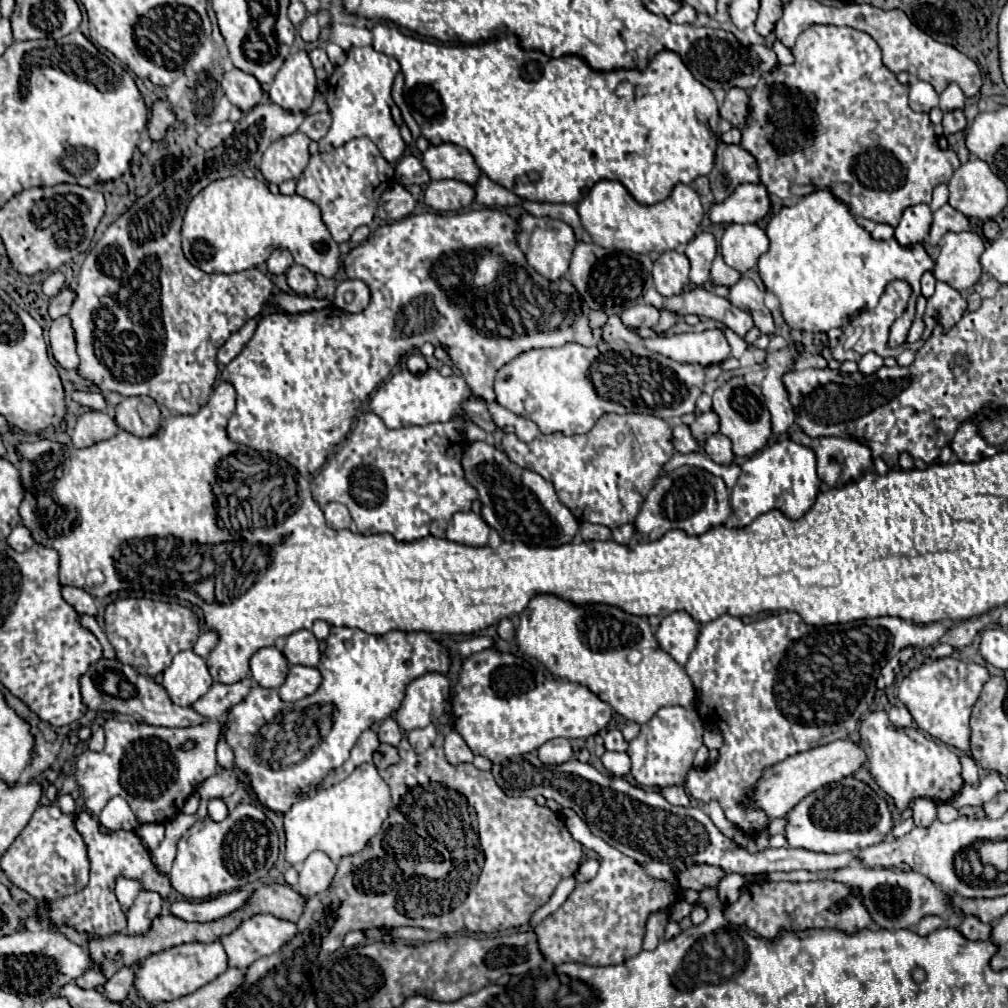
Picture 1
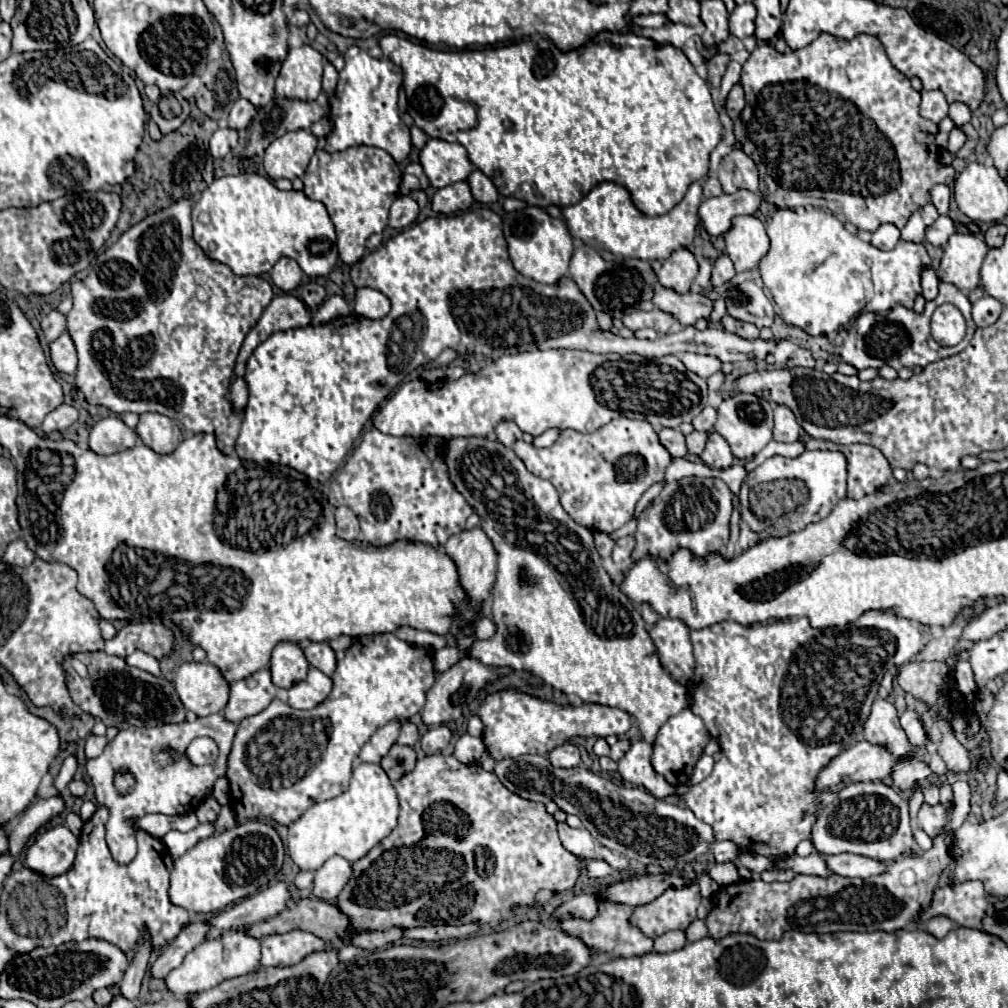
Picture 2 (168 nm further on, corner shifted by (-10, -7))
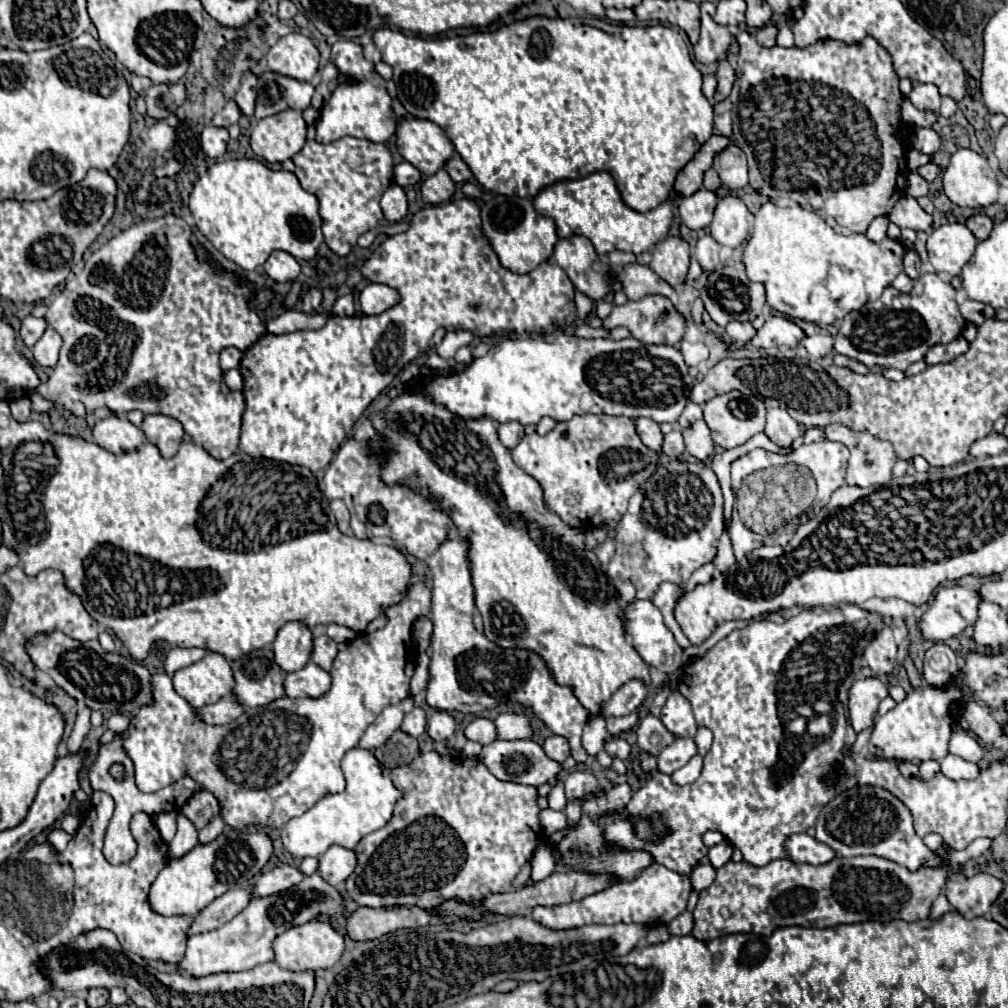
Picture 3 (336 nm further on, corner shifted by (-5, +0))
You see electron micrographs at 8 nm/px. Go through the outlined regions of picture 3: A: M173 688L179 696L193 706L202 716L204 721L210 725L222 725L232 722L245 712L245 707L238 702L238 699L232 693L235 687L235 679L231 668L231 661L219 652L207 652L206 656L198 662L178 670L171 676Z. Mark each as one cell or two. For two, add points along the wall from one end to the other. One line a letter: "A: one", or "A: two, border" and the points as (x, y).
A: two, border (231, 693), (214, 703), (197, 710)

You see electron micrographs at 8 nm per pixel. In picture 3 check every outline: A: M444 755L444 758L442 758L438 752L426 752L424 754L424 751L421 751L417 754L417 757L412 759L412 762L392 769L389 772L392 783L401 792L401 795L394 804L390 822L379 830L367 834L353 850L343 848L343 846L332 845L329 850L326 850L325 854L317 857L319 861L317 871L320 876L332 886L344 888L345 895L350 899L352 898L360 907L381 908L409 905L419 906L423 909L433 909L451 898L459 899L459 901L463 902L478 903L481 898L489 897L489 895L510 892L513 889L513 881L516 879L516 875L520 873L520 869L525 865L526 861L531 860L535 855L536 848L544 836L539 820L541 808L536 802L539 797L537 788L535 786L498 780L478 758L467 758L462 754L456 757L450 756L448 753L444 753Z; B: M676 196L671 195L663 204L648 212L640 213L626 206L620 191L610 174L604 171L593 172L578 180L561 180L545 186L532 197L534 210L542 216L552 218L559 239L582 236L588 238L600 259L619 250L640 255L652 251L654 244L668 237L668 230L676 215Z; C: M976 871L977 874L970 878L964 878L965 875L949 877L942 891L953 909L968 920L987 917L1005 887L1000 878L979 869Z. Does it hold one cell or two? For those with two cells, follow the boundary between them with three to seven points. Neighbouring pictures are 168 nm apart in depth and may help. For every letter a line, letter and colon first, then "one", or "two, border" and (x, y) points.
A: two, border (353, 850), (356, 857), (356, 865), (346, 878), (344, 887)
B: one
C: one

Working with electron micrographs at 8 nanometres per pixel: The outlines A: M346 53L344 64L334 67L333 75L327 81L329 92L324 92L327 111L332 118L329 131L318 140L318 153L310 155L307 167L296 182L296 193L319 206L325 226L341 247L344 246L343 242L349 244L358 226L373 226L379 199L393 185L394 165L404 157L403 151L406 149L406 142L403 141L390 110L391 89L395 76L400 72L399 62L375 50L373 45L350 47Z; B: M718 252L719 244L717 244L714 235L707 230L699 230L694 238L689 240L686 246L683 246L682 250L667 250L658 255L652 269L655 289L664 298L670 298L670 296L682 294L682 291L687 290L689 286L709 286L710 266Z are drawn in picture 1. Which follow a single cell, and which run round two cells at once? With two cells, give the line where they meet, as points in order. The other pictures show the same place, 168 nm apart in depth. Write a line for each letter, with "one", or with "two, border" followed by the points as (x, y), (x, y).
A: two, border (318, 151), (329, 151), (350, 139), (366, 136), (380, 153), (390, 163), (394, 164)
B: two, border (682, 249), (682, 252), (689, 260), (688, 280), (691, 285)

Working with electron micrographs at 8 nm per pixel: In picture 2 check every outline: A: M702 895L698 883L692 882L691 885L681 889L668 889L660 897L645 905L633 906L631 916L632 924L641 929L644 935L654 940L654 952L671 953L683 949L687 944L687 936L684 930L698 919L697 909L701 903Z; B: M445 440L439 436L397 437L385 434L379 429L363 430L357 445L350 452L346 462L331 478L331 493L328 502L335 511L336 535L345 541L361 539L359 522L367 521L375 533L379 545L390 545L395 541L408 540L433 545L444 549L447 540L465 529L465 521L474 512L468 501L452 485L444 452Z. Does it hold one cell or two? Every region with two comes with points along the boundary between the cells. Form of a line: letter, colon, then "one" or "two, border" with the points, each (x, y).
A: two, border (683, 930), (667, 930), (654, 940)
B: two, border (335, 508), (339, 505), (346, 505), (361, 520)

